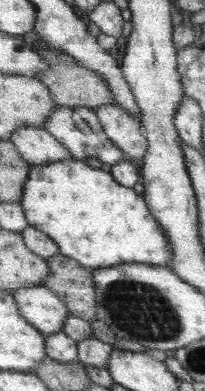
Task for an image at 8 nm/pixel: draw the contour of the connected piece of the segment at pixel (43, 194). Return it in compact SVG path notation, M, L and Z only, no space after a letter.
M69 159L31 166L21 203L29 224L48 234L59 245L61 254L75 259L87 269L108 269L129 263L165 267L172 261L171 242L152 215L144 195L119 184L110 171L92 168L85 161Z

